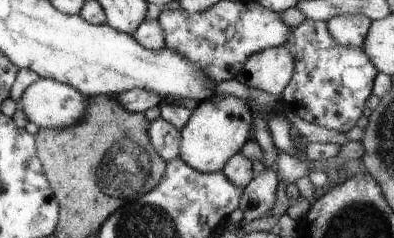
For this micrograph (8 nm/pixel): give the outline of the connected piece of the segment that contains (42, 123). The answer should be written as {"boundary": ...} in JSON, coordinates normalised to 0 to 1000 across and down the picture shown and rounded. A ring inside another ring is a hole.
{"boundary":[[[102,324],[56,387],[48,433],[71,513],[112,542],[162,542],[218,483],[223,420],[180,357]]]}

